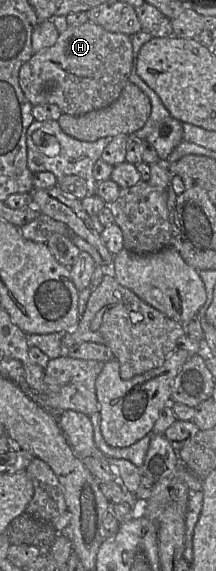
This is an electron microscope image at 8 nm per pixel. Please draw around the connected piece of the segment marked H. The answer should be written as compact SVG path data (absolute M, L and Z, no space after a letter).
M91 22L68 25L59 33L56 43L34 53L19 70L19 85L27 100L33 105L55 104L62 113L78 116L111 105L129 82L133 61L131 36L106 31Z

